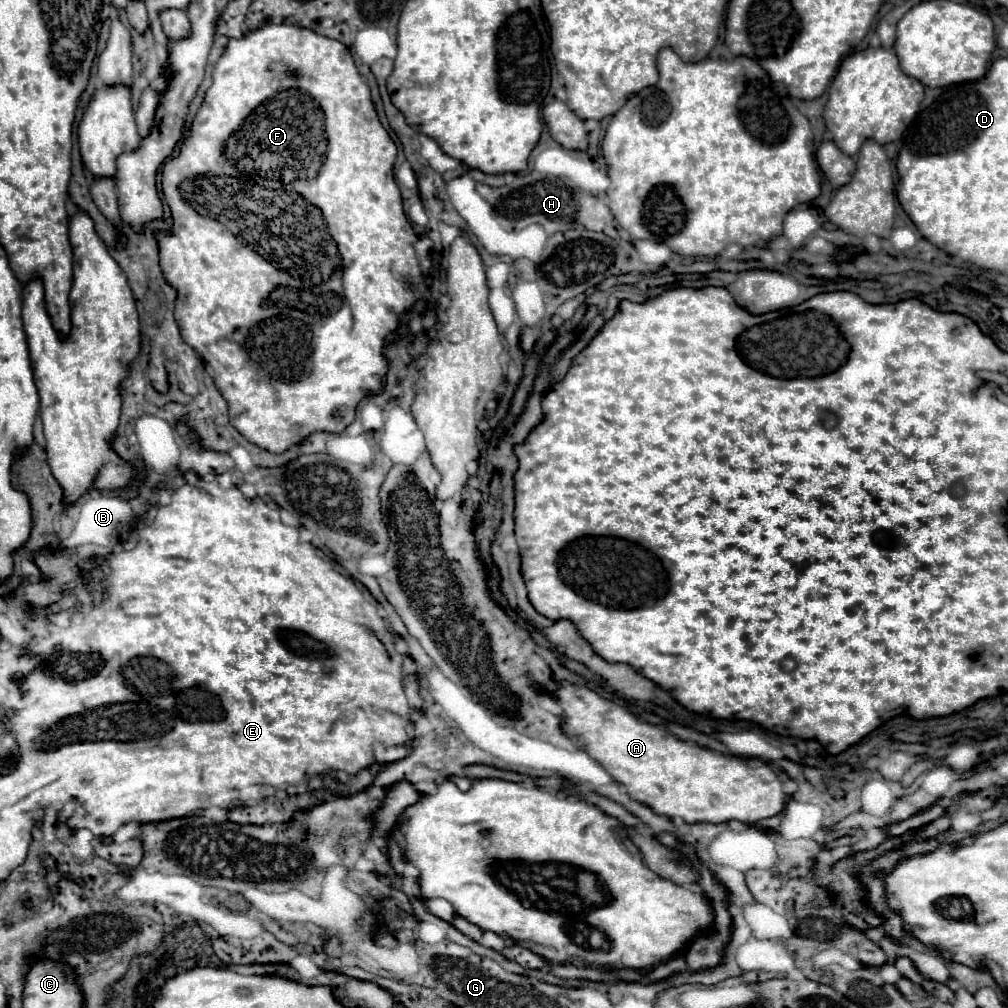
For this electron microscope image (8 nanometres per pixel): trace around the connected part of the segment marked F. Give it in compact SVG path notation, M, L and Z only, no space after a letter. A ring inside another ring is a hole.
M281 22L281 24L267 24L267 26L261 26L259 30L253 30L251 34L247 34L245 38L239 38L239 40L231 40L227 44L227 50L223 52L223 56L219 58L219 62L215 64L215 70L213 70L213 84L211 88L207 90L205 94L205 100L193 120L193 126L191 126L191 136L187 142L181 144L181 154L179 158L173 158L165 164L163 168L163 196L171 208L171 214L175 218L175 228L173 228L173 234L159 234L157 240L159 240L159 252L161 252L161 268L163 268L163 274L165 274L165 280L179 292L177 294L177 304L175 304L175 318L179 322L179 328L181 328L181 336L183 340L195 348L203 358L205 362L213 368L215 372L215 384L217 388L221 390L221 394L225 396L227 404L229 404L229 418L231 418L231 424L253 444L257 444L259 448L265 448L273 454L281 454L285 452L289 446L293 444L301 444L305 438L309 438L311 434L315 432L333 432L333 434L339 434L343 432L353 420L355 420L355 408L359 404L359 400L363 400L365 396L371 396L371 394L379 394L383 390L383 378L377 374L377 370L387 370L387 364L389 360L385 358L383 354L383 348L385 348L385 342L387 342L387 336L389 332L397 332L399 330L399 324L401 324L401 314L411 310L413 304L417 300L421 300L427 292L427 282L425 282L425 276L423 276L423 270L419 266L419 258L417 258L417 252L413 248L413 244L419 240L419 236L415 234L411 222L407 220L405 212L403 212L403 204L401 204L401 194L399 194L399 188L395 184L395 178L393 178L393 162L397 158L397 146L393 142L393 138L389 136L389 132L383 128L381 120L379 120L379 114L375 110L375 102L371 98L371 90L369 86L361 80L361 74L357 72L357 66L351 58L351 50L337 42L337 40L331 40L331 38L325 38L325 36L319 36L315 34L313 30L307 30L307 28L299 28L299 26L293 26L293 24L287 24L287 22ZM275 62L281 62L287 66L287 72L275 72L271 70L271 66ZM313 208L317 212L321 212L323 216L313 216ZM409 276L417 276L419 278L419 284L413 284L413 280ZM333 282L341 282L341 302L345 298L345 302L339 306L339 302L335 304L335 300L329 300L329 302L317 302L317 294L333 294ZM251 328L253 328L253 344L245 344L249 340L249 334L251 334Z

